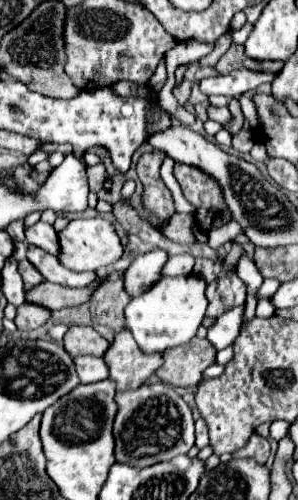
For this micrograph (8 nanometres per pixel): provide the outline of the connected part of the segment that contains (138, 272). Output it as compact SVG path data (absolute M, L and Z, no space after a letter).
M161 248L139 254L123 274L127 294L139 296L147 292L147 288L151 288L151 284L155 284L161 278L165 262L167 262L167 252Z

